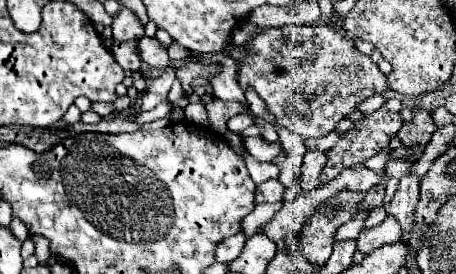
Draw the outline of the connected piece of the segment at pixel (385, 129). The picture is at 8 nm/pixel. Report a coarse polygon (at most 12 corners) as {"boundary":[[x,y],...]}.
{"boundary":[[386,108],[358,120],[326,152],[320,184],[388,148],[402,128]]}

